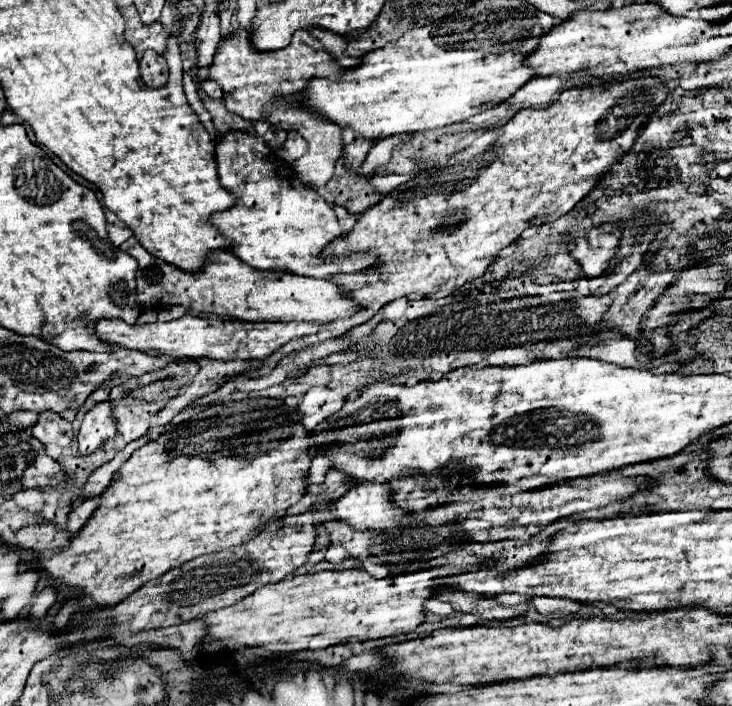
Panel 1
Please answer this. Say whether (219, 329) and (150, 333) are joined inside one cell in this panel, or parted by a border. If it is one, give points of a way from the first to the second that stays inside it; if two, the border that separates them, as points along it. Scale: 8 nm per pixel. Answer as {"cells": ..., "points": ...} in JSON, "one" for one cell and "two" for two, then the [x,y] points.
{"cells":"one","points":[[172,345]]}

